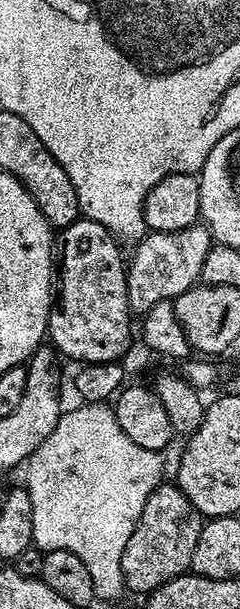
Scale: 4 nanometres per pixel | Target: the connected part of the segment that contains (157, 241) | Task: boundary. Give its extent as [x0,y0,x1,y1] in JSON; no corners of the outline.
[126,224,214,316]

